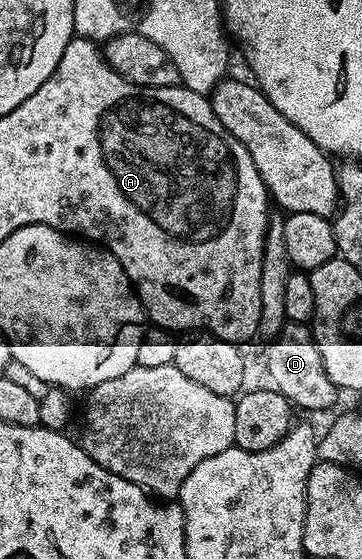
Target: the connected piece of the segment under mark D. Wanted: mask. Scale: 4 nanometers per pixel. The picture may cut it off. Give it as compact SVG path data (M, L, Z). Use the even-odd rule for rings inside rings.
M286 323L278 336L268 341L269 349L265 352L265 368L269 371L268 383L283 393L294 409L306 408L309 412L325 412L339 396L339 389L333 385L331 378L327 378L327 370L323 370L323 358L317 349L317 343L313 340L312 331L304 324Z

